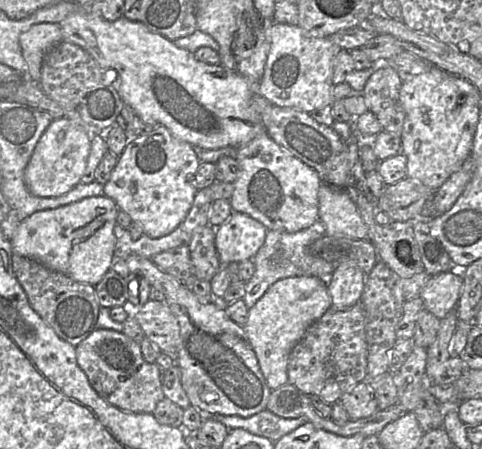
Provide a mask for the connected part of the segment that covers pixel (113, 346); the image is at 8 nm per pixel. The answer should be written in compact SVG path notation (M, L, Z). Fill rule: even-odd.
M95 328L76 346L76 359L91 386L109 402L124 411L153 413L157 403L164 397L162 371L156 362L147 362L140 343L123 332Z

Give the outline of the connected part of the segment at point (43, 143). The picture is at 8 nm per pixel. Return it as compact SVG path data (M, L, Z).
M67 117L54 119L38 140L24 171L28 191L37 197L58 197L81 183L91 149L91 138Z

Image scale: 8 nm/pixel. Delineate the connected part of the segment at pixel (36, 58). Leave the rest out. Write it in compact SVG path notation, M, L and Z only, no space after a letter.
M59 23L35 24L21 33L20 47L28 66L28 73L24 78L39 82L45 55L62 41L63 35Z

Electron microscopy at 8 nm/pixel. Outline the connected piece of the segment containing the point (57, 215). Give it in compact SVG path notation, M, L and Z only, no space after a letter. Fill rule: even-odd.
M94 196L54 209L34 212L18 225L11 238L13 253L33 259L47 268L61 272L75 281L95 286L111 268L114 258L114 227L118 206L107 196Z

